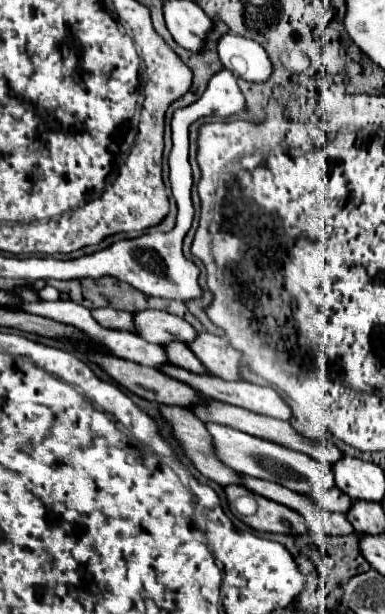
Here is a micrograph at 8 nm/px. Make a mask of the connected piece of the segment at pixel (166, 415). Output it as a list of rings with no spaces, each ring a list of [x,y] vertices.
[[[158,406],[158,410],[164,422],[172,428],[172,434],[178,438],[178,444],[182,446],[184,454],[192,460],[192,464],[202,476],[218,482],[220,486],[240,484],[236,472],[218,462],[212,448],[212,438],[202,420],[198,420],[188,408]]]

